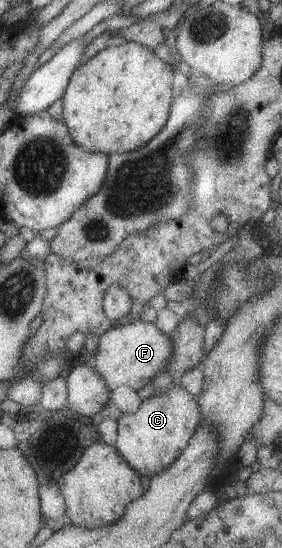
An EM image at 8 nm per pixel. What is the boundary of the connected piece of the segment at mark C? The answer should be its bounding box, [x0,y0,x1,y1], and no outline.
[113,381,199,479]

